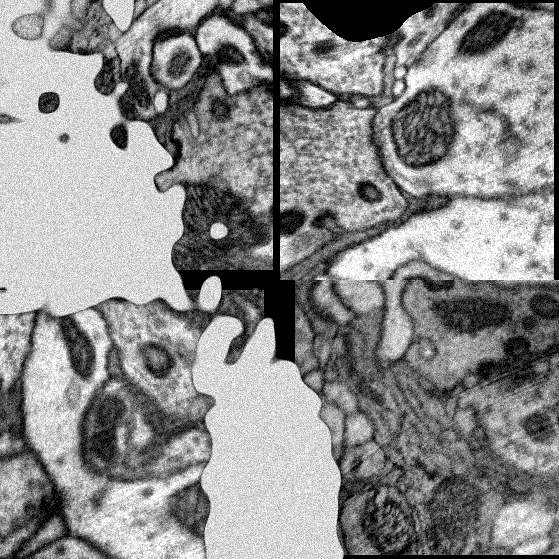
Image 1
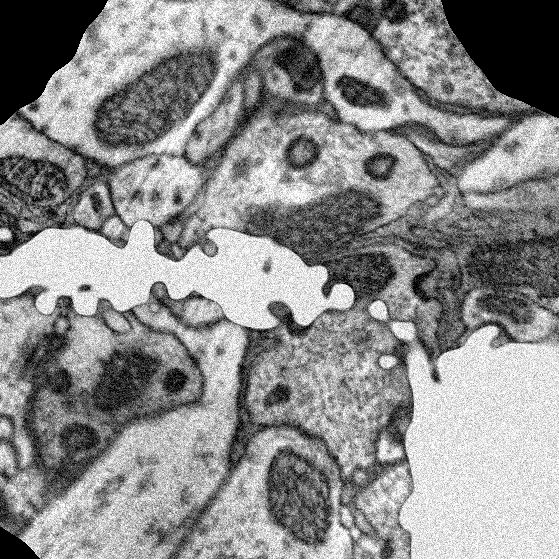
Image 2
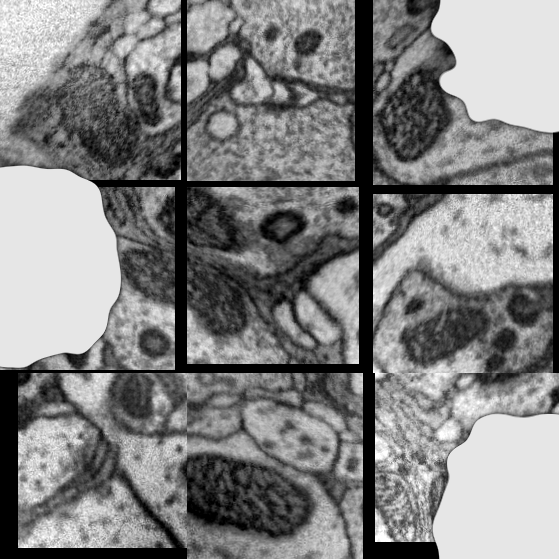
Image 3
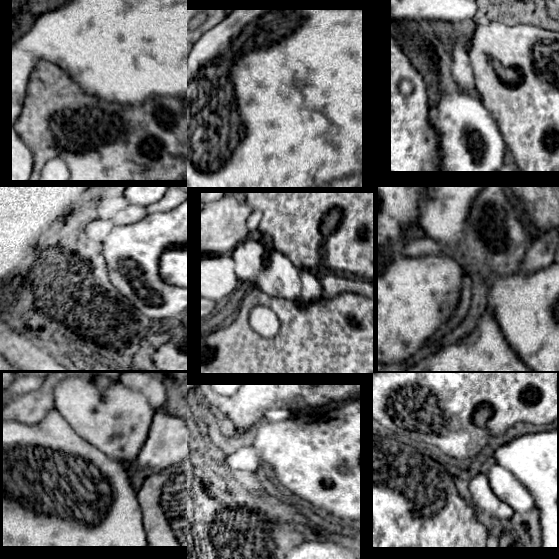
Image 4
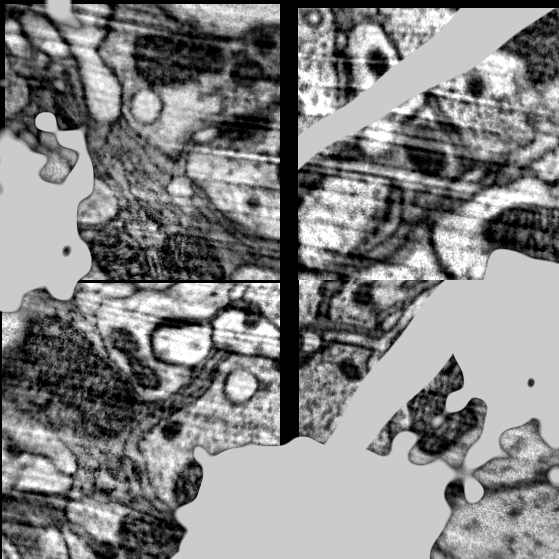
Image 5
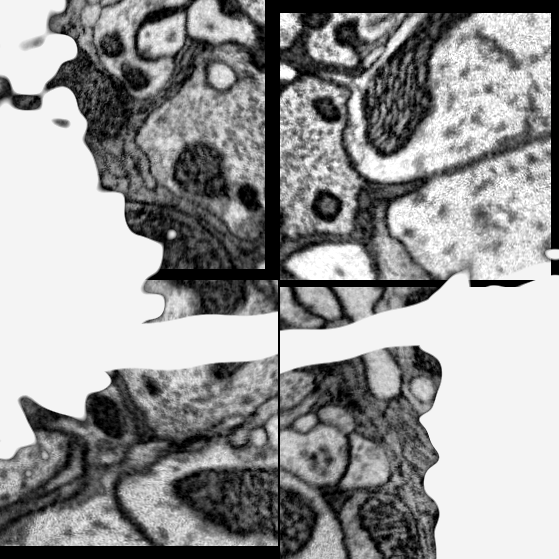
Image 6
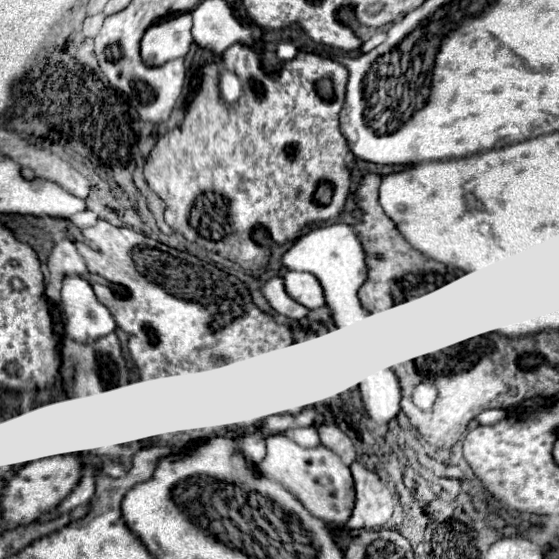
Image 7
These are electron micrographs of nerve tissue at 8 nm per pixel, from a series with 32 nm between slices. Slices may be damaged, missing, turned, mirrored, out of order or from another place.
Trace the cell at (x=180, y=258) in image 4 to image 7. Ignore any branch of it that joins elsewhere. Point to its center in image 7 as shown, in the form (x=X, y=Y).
(x=170, y=38)

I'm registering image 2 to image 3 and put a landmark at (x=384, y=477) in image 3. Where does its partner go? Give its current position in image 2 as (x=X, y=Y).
(x=63, y=192)

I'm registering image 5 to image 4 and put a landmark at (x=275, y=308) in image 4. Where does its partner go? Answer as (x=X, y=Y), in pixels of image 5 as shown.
(x=254, y=371)

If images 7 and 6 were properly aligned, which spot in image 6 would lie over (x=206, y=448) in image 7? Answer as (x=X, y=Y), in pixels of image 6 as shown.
(x=208, y=445)

